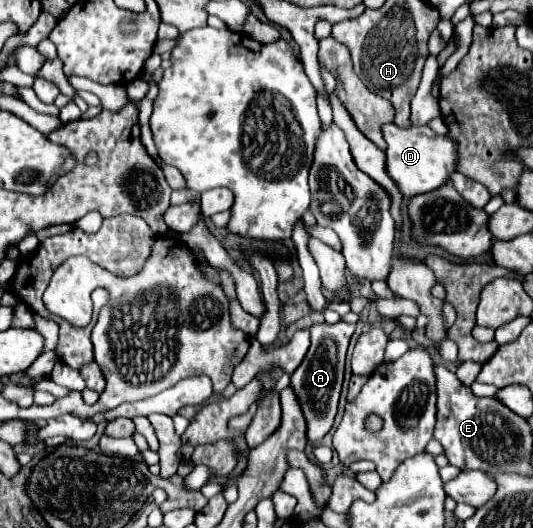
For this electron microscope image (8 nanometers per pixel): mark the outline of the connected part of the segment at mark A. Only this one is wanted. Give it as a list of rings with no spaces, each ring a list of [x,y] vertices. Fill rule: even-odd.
[[[346,322],[312,326],[310,328],[312,346],[310,346],[304,362],[292,374],[290,386],[300,402],[300,408],[306,418],[306,426],[308,426],[308,430],[306,430],[308,442],[312,442],[312,444],[320,442],[334,424],[338,398],[340,398],[340,390],[342,390],[342,380],[344,380],[344,358],[346,358],[346,350],[348,350],[348,342],[350,342],[352,334],[354,334],[354,324],[346,324]]]

